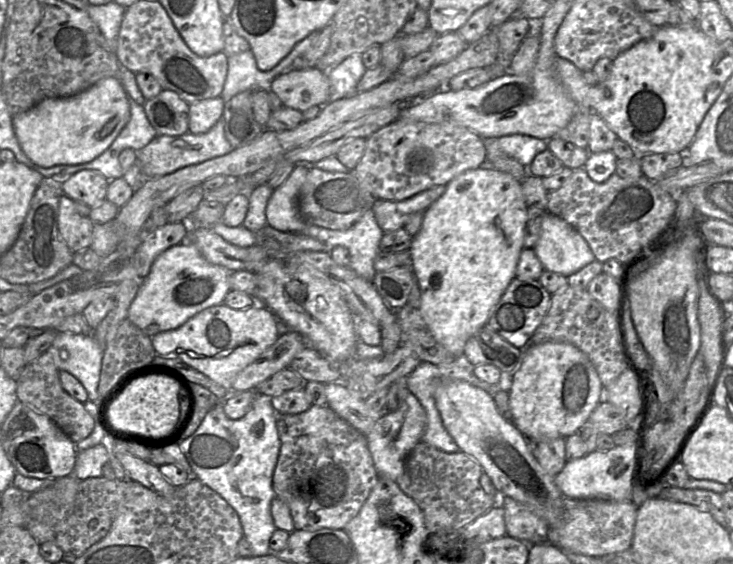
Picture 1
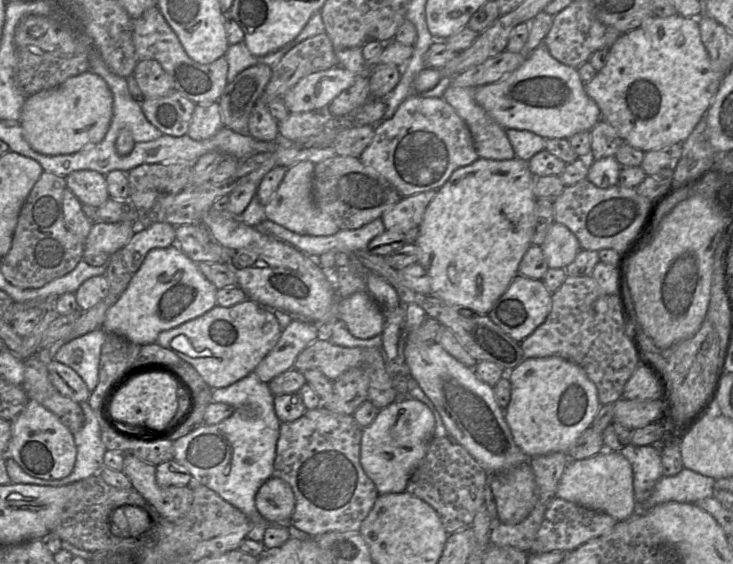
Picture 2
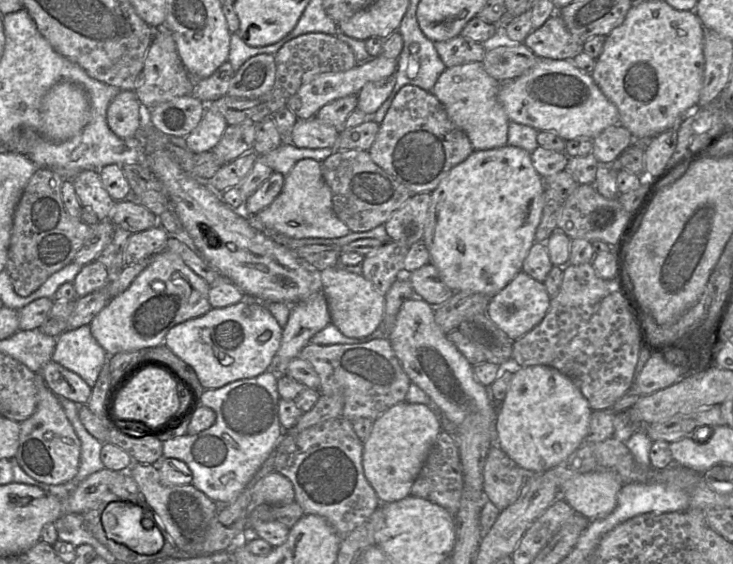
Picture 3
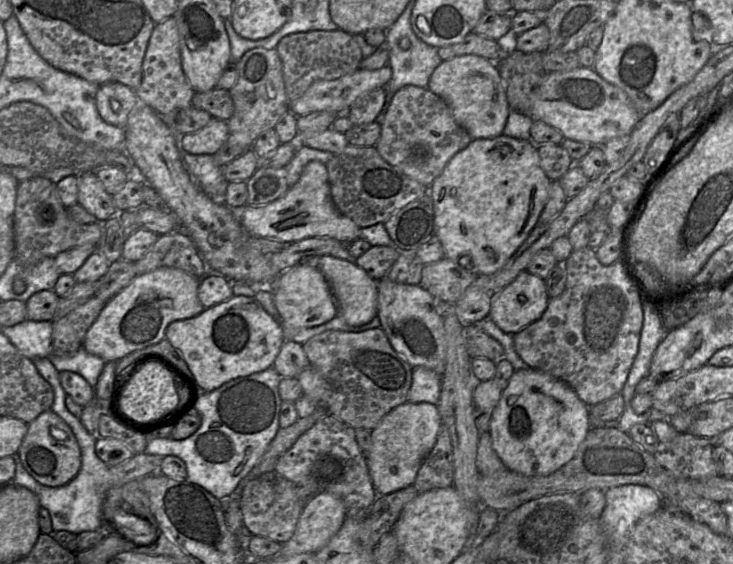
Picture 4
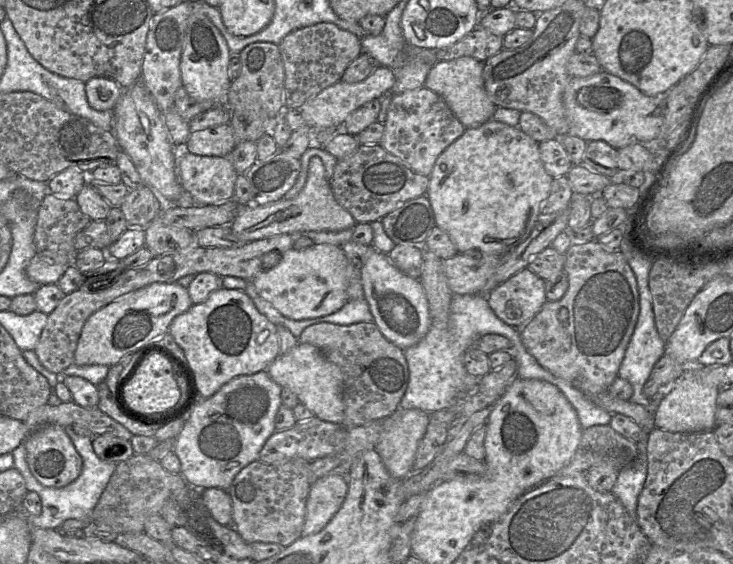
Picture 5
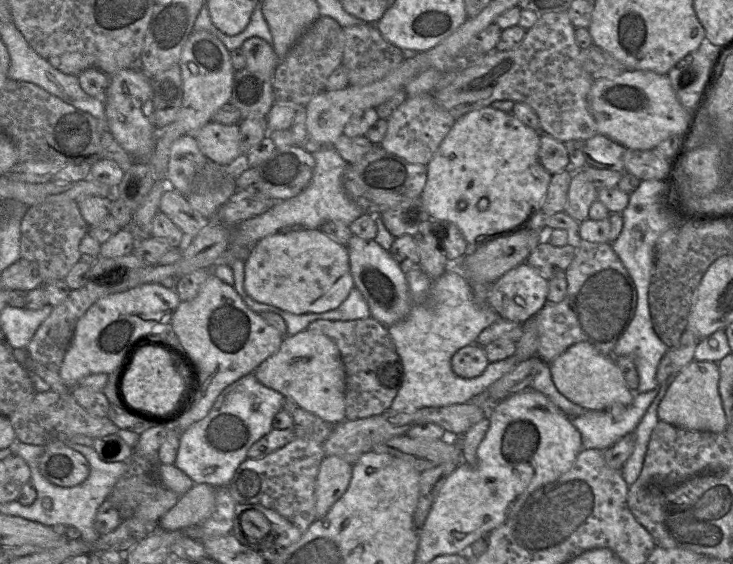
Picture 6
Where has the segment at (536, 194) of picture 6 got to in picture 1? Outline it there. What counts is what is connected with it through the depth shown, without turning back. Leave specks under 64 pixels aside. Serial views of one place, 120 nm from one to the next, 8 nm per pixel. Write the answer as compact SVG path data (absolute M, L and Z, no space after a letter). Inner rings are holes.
M483 165L476 169L467 170L453 178L446 185L445 192L425 210L421 229L418 234L413 237L409 250L412 260L411 268L418 280L421 290L421 315L435 340L455 357L464 356L464 348L468 339L487 325L492 314L492 309L500 300L510 282L517 277L516 268L520 253L524 248L524 231L527 222L527 209L528 206L526 205L522 192L521 181L508 173L493 168L492 166Z

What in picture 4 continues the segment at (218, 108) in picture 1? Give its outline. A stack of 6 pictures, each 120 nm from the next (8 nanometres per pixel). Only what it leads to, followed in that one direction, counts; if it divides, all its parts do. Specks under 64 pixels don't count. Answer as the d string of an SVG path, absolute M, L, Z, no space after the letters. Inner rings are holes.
M213 118L200 130L177 137L183 150L190 154L214 155L225 143L228 136L227 121Z

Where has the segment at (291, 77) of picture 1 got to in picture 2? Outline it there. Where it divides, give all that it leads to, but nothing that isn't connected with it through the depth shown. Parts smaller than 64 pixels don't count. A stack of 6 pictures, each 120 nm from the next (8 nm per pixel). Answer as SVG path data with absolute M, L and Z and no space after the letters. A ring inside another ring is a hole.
M339 65L312 73L288 90L282 100L290 113L325 112L332 100L353 85L360 75Z

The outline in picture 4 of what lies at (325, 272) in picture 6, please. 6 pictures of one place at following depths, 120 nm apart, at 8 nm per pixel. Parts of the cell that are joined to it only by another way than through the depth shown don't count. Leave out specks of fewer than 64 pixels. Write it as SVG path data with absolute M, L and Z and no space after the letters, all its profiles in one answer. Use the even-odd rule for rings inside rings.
M299 262L283 271L269 285L284 330L284 340L293 338L298 330L321 325L333 319L338 308L329 283L315 265Z

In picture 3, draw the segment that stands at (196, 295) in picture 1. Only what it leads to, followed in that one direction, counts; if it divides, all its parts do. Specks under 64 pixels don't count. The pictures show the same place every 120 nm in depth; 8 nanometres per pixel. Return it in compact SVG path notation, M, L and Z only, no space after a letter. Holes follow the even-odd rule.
M161 251L155 254L147 267L133 280L130 286L110 302L92 319L92 336L109 356L121 352L148 350L163 344L167 332L175 325L206 314L209 303L210 285L192 271L175 253Z

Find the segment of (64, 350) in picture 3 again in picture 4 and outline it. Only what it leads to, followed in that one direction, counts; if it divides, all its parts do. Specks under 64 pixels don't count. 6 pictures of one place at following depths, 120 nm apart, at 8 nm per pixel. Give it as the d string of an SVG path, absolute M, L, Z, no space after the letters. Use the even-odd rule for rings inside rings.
M83 347L71 357L50 355L49 359L59 372L68 370L78 373L94 388L106 363L104 359L88 353Z

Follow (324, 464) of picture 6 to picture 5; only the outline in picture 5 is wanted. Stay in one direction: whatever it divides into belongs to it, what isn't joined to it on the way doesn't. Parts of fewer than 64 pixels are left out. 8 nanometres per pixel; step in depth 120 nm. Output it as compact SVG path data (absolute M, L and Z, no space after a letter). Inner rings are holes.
M328 474L310 487L302 536L321 531L340 509L348 491L347 476Z

